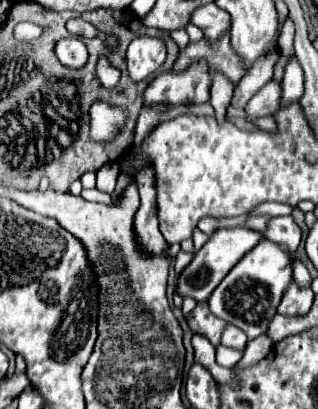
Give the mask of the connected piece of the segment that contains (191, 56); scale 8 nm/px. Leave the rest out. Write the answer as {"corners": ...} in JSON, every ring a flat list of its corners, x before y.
{"corners":[[225,32,217,42,209,42,201,38,199,42,189,42,177,56,173,64,173,72,185,72,193,62,205,62,209,66,209,74,221,72,231,84,237,84,245,74,243,58,231,46,231,34]]}

